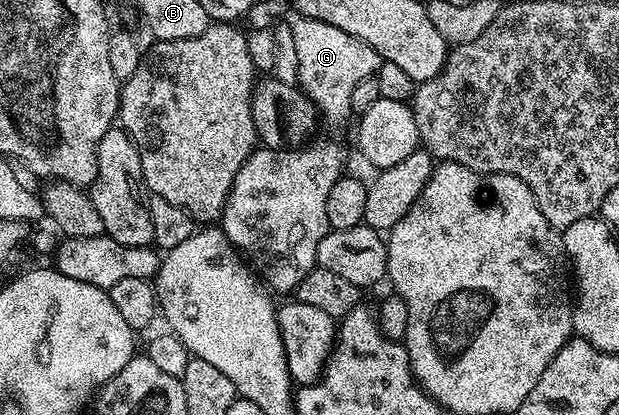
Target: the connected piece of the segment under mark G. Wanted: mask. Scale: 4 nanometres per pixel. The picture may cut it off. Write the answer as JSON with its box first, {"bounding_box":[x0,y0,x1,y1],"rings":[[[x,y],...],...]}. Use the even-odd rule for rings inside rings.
{"bounding_box":[291,17,382,125],"rings":[[[300,17],[291,22],[295,52],[298,54],[297,82],[299,88],[316,105],[317,114],[332,125],[340,125],[353,116],[352,96],[354,87],[362,79],[373,76],[380,68],[382,59],[362,39],[346,35],[339,27],[330,27],[318,19]]]}

